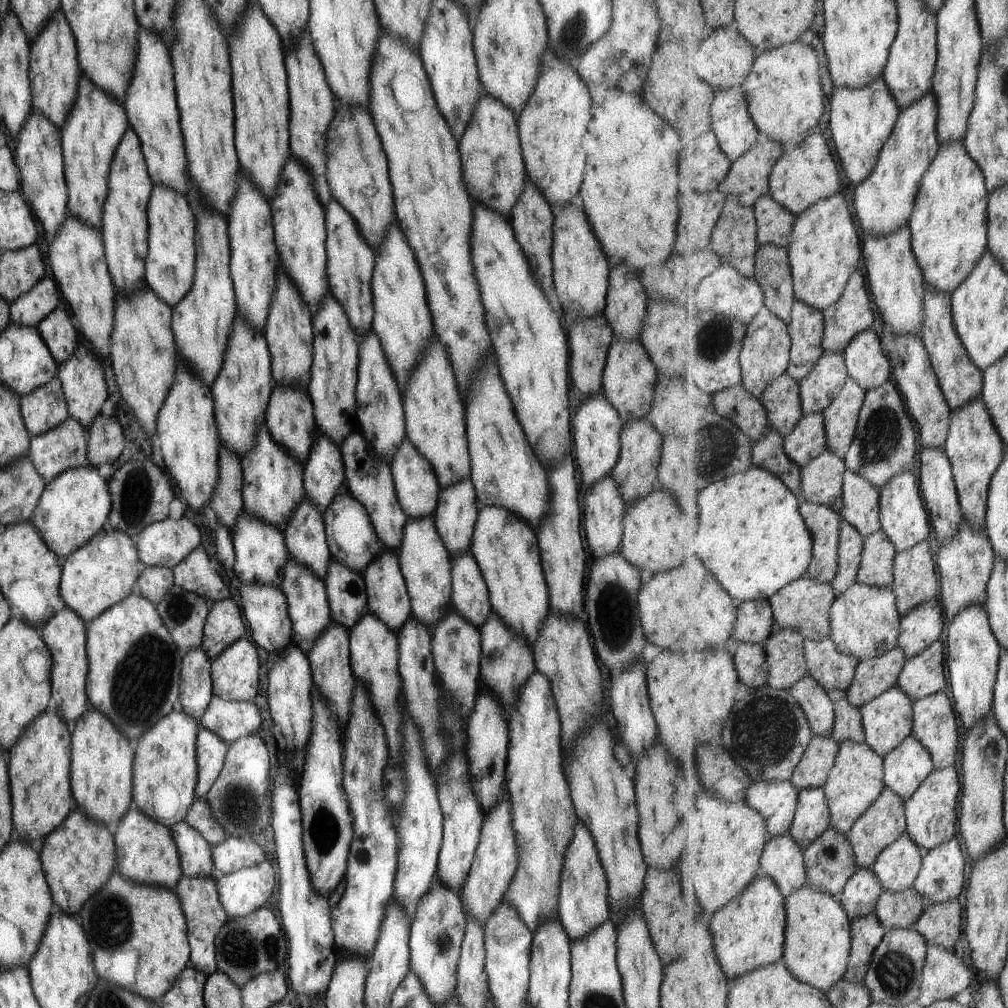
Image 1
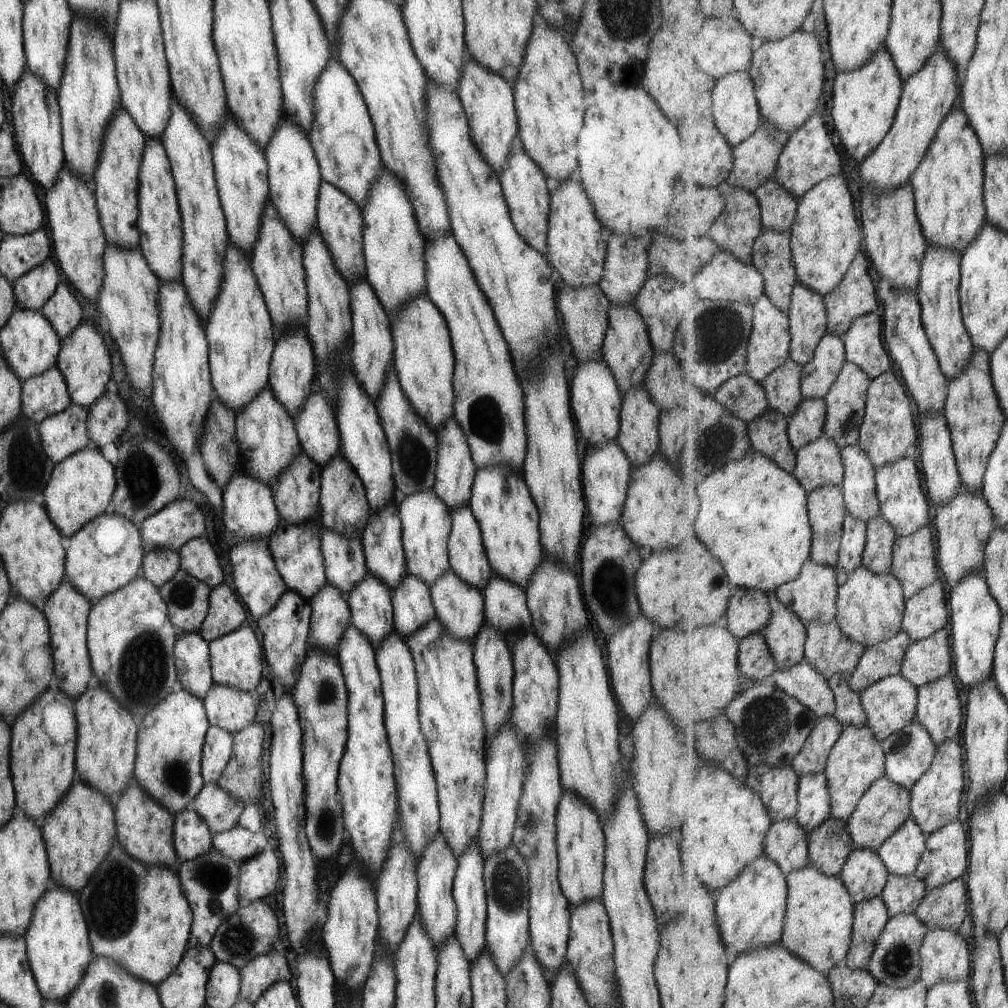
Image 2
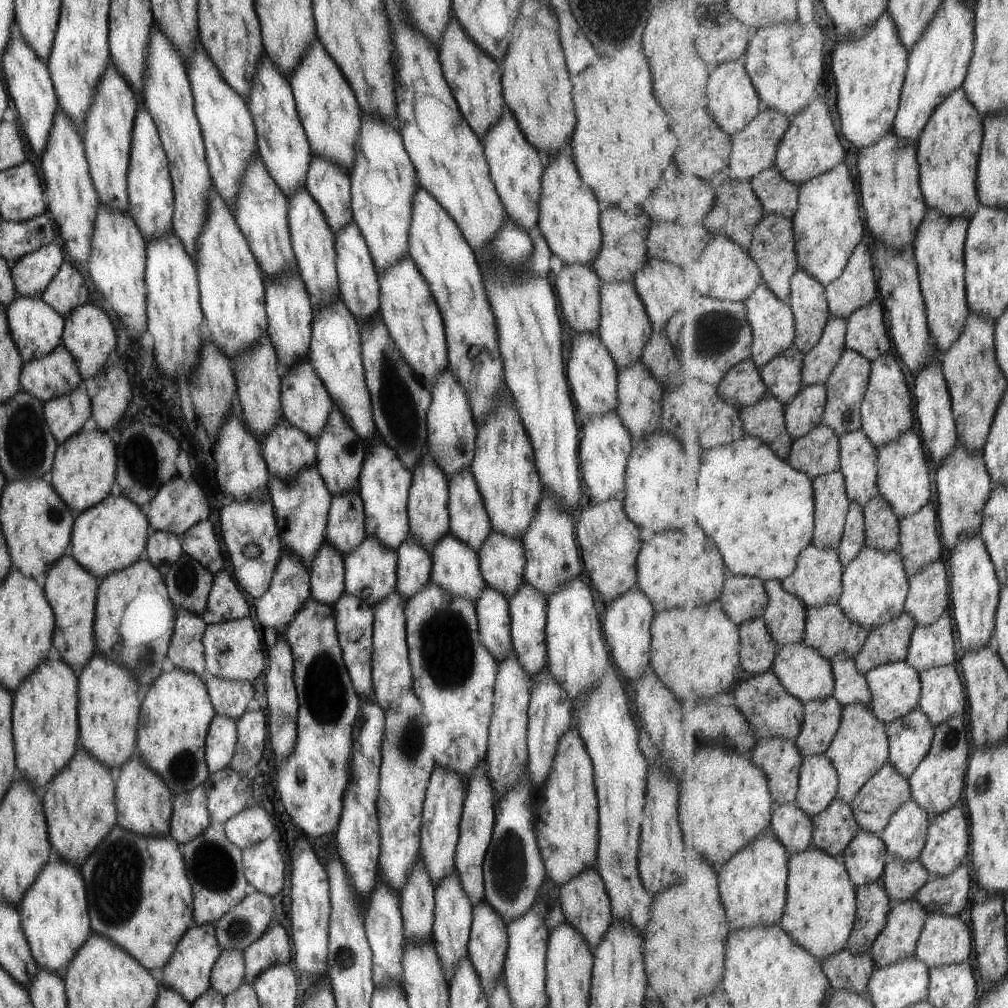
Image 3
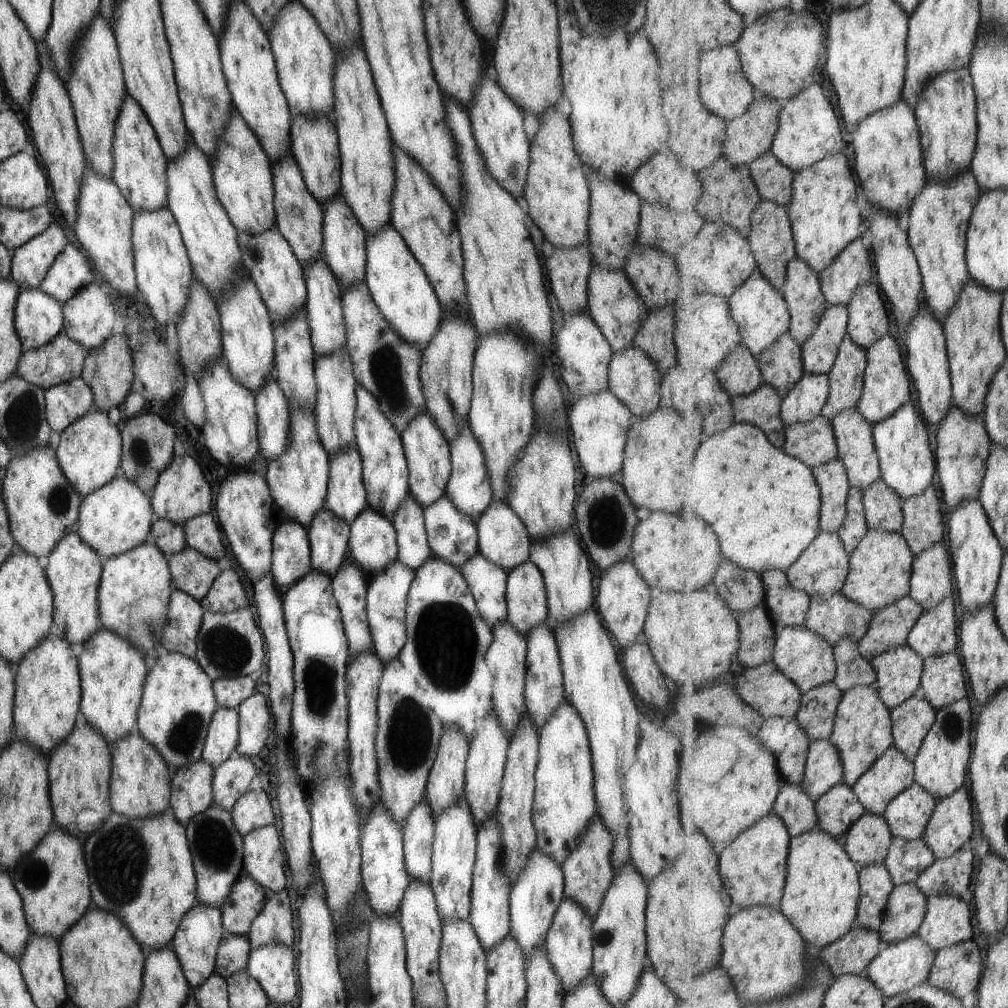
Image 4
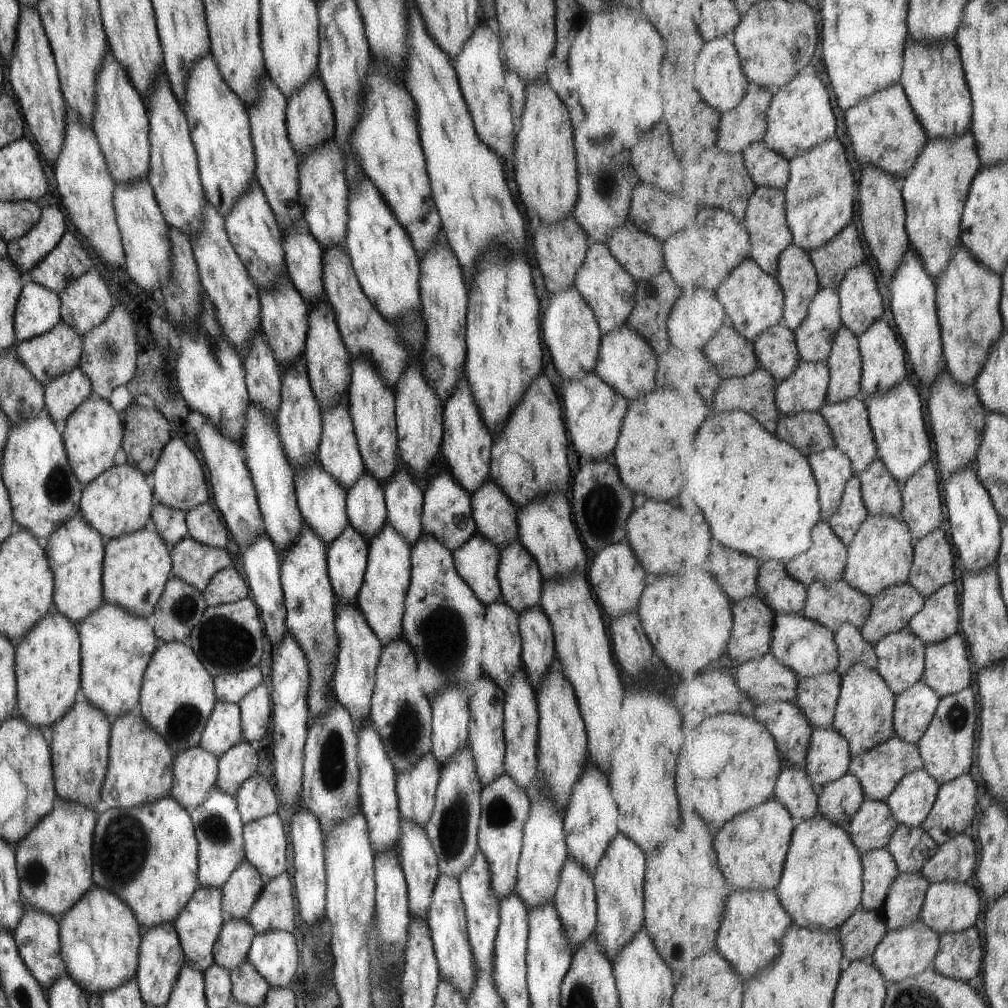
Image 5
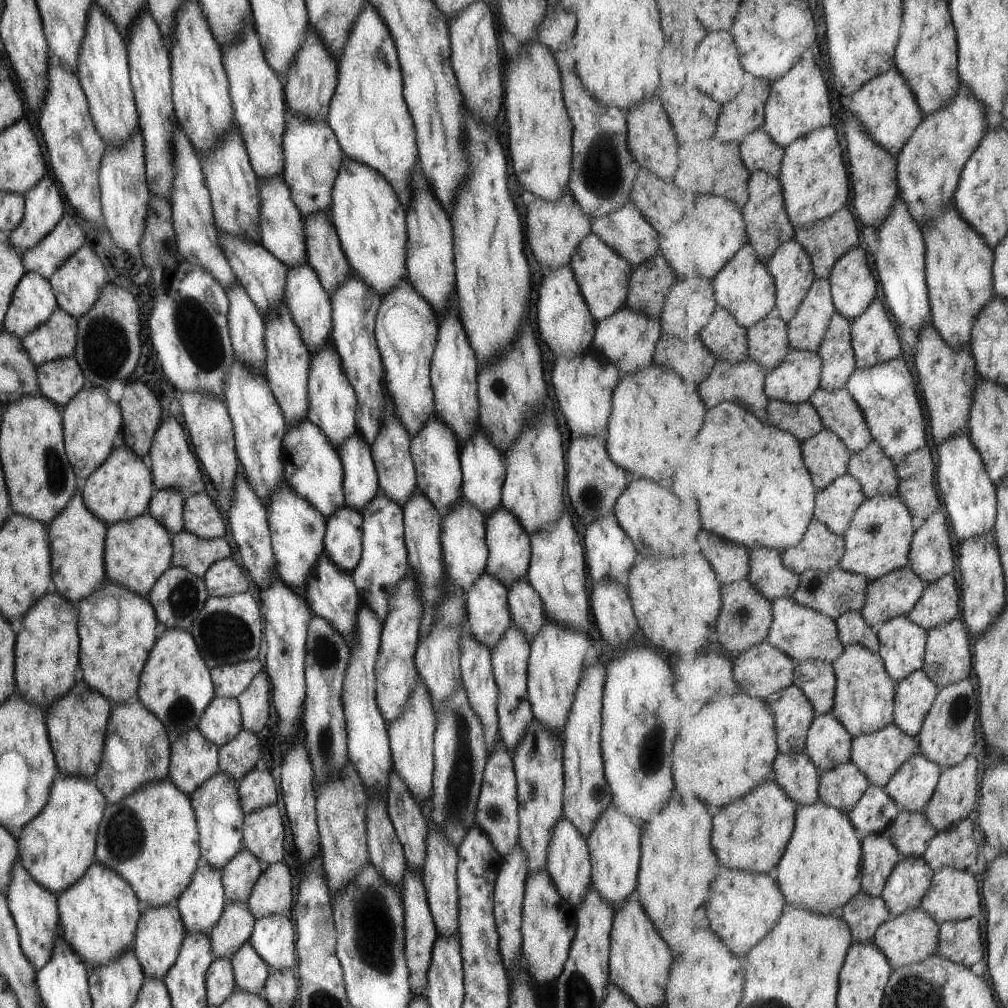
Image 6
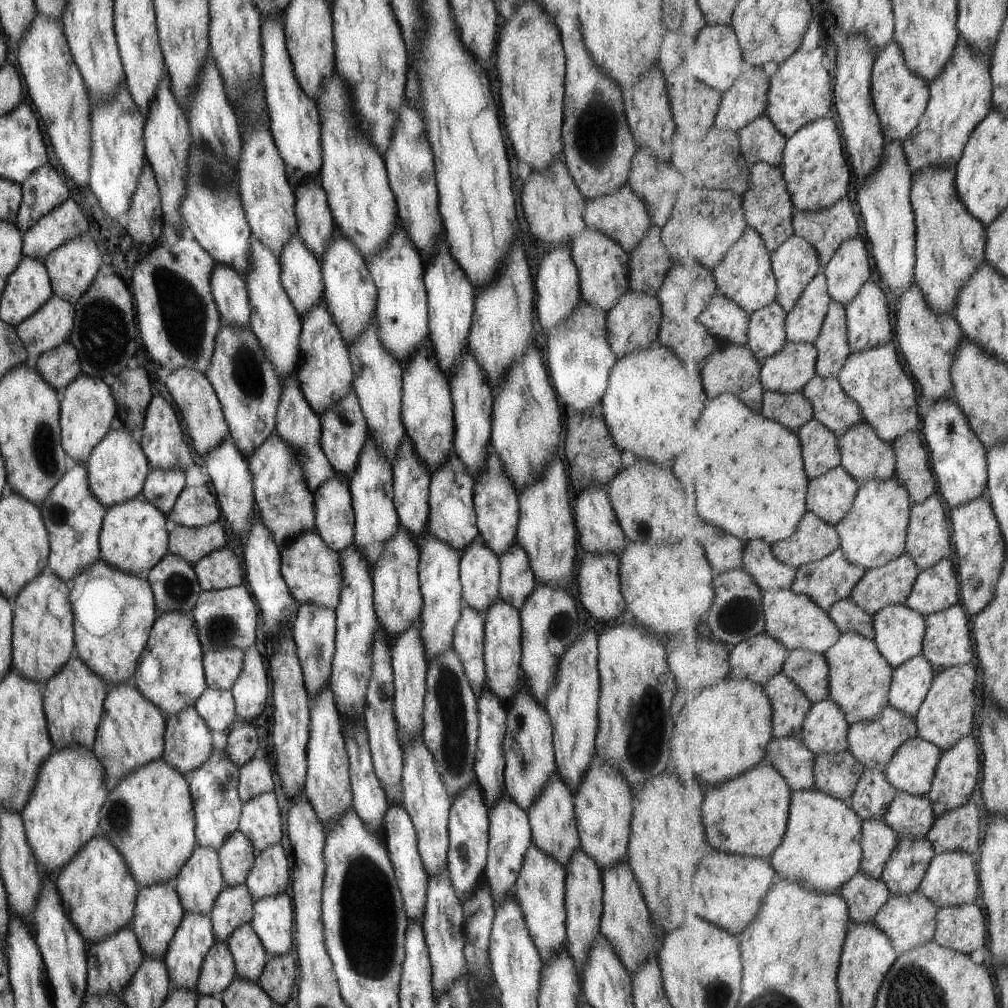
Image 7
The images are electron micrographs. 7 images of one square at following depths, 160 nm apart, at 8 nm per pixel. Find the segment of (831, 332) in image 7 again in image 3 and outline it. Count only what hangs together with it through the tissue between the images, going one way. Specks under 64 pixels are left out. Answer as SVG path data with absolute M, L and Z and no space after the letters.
M846 349L838 366L834 368L830 379L826 382L828 403L822 424L832 428L839 437L861 430L862 404L870 387L871 373L872 362L867 360L867 357L854 350Z

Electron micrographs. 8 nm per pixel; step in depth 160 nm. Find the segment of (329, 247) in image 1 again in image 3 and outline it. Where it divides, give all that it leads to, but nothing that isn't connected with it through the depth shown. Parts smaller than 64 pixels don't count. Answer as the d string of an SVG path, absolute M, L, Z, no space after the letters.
M312 154L304 186L321 209L333 234L353 221L347 176L347 171L335 163Z

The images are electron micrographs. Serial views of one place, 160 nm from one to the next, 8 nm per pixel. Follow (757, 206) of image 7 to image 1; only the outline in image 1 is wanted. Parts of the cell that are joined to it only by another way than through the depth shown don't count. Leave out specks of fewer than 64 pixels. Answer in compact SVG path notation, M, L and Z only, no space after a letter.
M772 244L759 246L755 279L766 296L765 307L790 325L795 293L788 250Z

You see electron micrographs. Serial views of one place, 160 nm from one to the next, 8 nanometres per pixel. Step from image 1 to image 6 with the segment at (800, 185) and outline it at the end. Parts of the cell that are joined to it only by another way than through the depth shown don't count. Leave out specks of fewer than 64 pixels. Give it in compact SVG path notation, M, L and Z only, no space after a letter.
M813 59L801 60L785 76L772 83L770 99L766 104L766 123L764 129L770 137L784 149L795 140L807 136L833 122L829 86Z

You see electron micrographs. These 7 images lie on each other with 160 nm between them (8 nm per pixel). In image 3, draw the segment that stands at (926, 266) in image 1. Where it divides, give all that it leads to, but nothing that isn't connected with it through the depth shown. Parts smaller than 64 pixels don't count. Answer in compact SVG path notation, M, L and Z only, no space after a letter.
M961 87L937 107L934 115L918 140L918 159L921 166L921 186L929 210L935 209L945 216L971 217L980 209L978 193L978 164L984 141L984 118L978 108L969 100L966 90Z

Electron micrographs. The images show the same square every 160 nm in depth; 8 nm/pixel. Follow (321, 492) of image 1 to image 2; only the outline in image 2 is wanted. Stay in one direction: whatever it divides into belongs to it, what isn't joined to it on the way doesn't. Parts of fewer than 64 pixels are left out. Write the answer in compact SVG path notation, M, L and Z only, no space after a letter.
M313 392L305 400L293 424L301 450L307 452L307 456L317 466L327 464L329 456L339 450L339 436L333 410L329 402L321 396L321 392Z

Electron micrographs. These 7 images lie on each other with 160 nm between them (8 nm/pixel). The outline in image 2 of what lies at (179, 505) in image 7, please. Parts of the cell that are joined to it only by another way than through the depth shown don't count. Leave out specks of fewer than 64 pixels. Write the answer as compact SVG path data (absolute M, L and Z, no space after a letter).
M205 534L188 540L177 553L179 569L203 581L210 590L224 582L219 560Z

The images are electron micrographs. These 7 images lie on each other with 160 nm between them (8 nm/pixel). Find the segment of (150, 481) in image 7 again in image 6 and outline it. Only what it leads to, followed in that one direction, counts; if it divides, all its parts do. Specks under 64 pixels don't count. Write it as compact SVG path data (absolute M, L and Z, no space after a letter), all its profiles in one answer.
M175 489L154 490L147 512L167 530L175 534L183 529L182 504L184 498Z

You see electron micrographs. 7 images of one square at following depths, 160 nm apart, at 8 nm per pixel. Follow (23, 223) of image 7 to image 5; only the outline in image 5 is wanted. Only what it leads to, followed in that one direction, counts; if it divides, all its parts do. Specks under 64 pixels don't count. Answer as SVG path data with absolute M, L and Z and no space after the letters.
M45 194L37 200L39 220L17 240L6 242L7 258L19 272L28 273L59 242L65 220L56 199Z

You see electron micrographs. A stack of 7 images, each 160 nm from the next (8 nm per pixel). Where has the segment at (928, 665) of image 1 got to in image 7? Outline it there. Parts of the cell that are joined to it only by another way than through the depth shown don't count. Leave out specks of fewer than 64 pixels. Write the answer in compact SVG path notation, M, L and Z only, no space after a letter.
M951 558L943 559L933 568L920 571L906 605L925 618L947 610L959 602L960 581L955 576Z

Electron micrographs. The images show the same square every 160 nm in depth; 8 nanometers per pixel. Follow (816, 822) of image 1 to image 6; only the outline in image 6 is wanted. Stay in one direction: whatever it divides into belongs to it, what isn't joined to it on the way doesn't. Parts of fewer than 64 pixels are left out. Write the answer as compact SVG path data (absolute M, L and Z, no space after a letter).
M833 712L816 715L808 732L806 753L822 775L851 761L853 740L851 733Z

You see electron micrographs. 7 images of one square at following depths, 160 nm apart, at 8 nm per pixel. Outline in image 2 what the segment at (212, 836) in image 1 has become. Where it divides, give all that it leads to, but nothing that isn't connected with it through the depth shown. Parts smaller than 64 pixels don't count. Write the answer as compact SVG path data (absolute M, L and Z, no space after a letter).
M204 782L191 802L193 810L205 821L212 835L235 827L243 808L237 797L215 783Z

